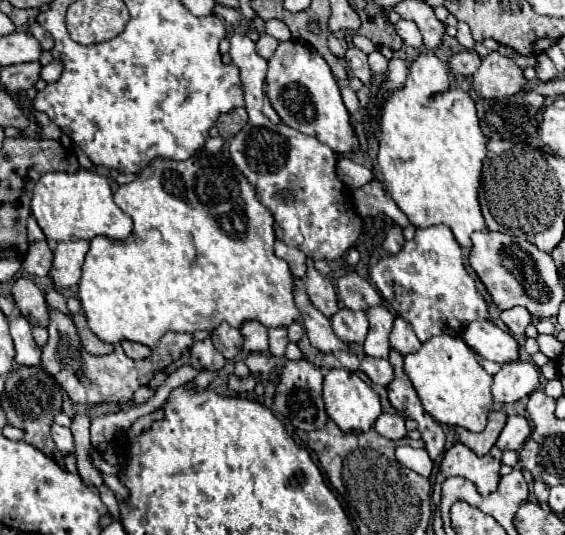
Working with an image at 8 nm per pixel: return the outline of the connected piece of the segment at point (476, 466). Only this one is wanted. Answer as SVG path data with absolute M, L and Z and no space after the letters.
M456 443L452 449L448 449L444 453L440 473L444 479L452 477L452 475L466 477L484 495L488 495L490 491L496 491L496 485L499 484L501 458L502 451L497 447L492 447L485 456L478 457L462 443Z

